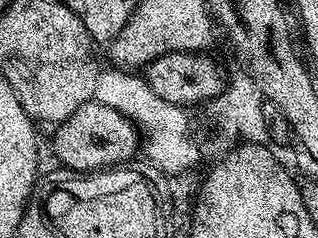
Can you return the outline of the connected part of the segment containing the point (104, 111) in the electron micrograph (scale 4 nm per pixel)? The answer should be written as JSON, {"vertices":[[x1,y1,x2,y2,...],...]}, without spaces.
{"vertices":[[90,101,79,105,71,117,56,124,53,135,53,155,56,162,73,173,101,171,104,167,113,167,116,163,125,163,139,151,139,132,135,124,119,109,110,109,107,105]]}

